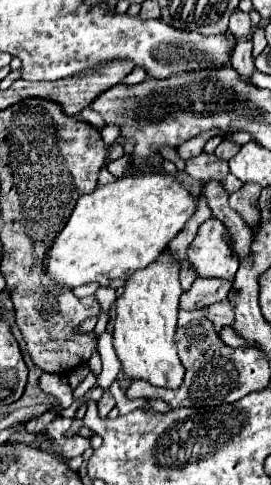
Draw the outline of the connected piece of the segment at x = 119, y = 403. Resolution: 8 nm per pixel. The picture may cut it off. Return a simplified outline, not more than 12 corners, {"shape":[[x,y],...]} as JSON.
{"shape":[[117,379],[110,392],[121,415],[151,406],[145,398],[132,401],[126,398]]}

